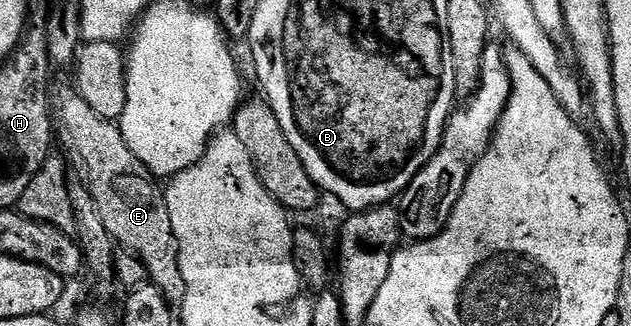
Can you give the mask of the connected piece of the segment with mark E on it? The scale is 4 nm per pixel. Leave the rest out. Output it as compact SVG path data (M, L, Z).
M70 85L63 86L53 94L53 120L57 125L57 134L63 137L63 142L83 161L87 169L85 181L91 190L93 200L97 200L97 212L101 212L101 220L105 220L105 228L109 228L112 238L120 247L126 248L132 254L139 255L143 261L143 270L148 274L150 285L161 288L161 292L172 304L182 303L185 296L185 280L181 276L181 264L179 263L179 245L177 236L173 236L173 220L169 220L169 208L164 191L160 183L133 156L129 144L125 144L125 136L120 130L118 121L97 116L89 104L80 96L78 89Z

